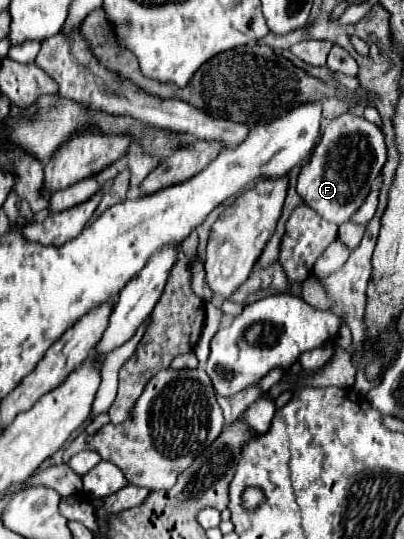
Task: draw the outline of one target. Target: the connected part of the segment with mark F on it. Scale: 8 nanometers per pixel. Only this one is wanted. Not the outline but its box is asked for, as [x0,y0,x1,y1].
[297,114,387,222]

